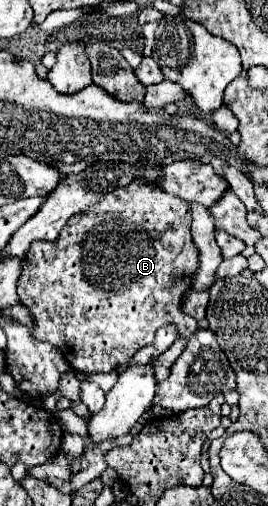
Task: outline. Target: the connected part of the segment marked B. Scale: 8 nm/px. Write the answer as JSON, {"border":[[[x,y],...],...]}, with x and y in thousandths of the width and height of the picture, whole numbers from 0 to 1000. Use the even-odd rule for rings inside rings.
{"border":[[[489,360],[481,368],[437,372],[414,383],[399,383],[369,403],[332,407],[325,415],[302,415],[280,427],[265,427],[250,447],[228,455],[228,466],[220,466],[213,478],[160,478],[160,474],[116,478],[116,490],[108,490],[93,514],[86,514],[86,538],[71,545],[63,581],[78,589],[78,601],[101,605],[116,625],[123,625],[123,648],[116,648],[123,668],[160,672],[160,676],[190,676],[220,696],[235,696],[257,723],[280,735],[310,735],[310,739],[362,739],[362,735],[437,731],[437,723],[459,723],[466,715],[481,715],[534,684],[571,680],[578,656],[601,644],[653,640],[660,652],[668,652],[668,664],[705,668],[735,652],[735,636],[713,625],[683,621],[675,597],[683,597],[683,585],[713,569],[713,549],[743,534],[743,502],[735,502],[735,490],[713,474],[705,447],[713,447],[713,423],[705,423],[705,403],[690,395],[653,391],[653,387],[608,379],[601,372],[578,372],[578,368],[549,368],[534,360]]]}

